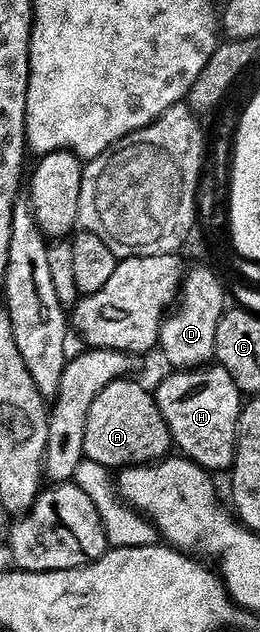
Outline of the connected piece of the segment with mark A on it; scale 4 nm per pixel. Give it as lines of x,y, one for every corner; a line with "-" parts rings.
137,379
107,383
107,387
95,395
91,411
87,411
87,427
83,427
84,460
104,465
110,471
120,471
127,465
151,465
170,456
174,448
156,396
133,380

